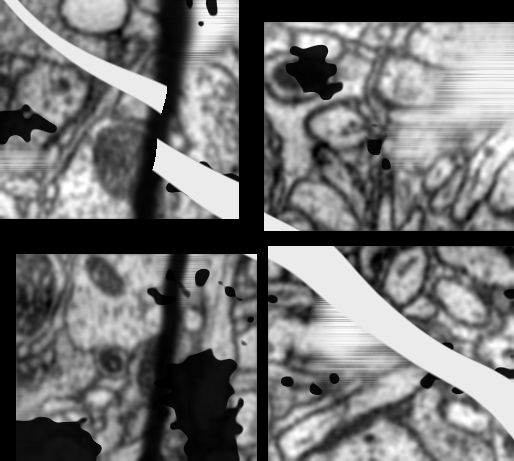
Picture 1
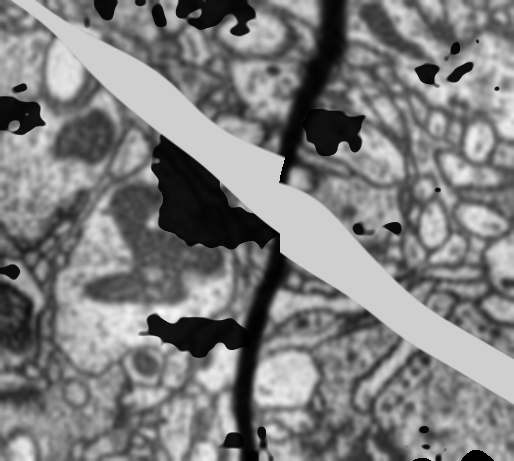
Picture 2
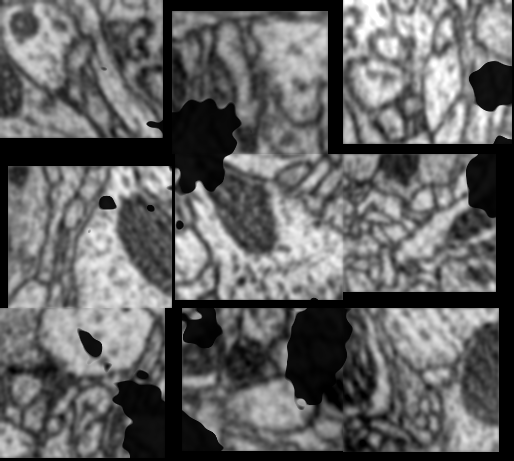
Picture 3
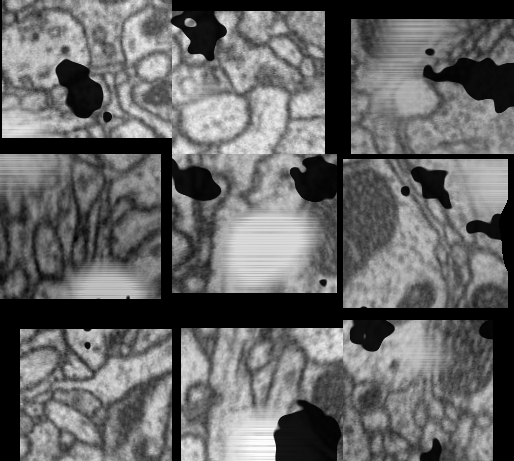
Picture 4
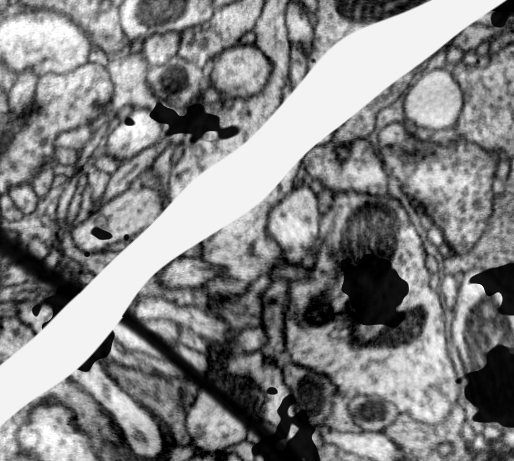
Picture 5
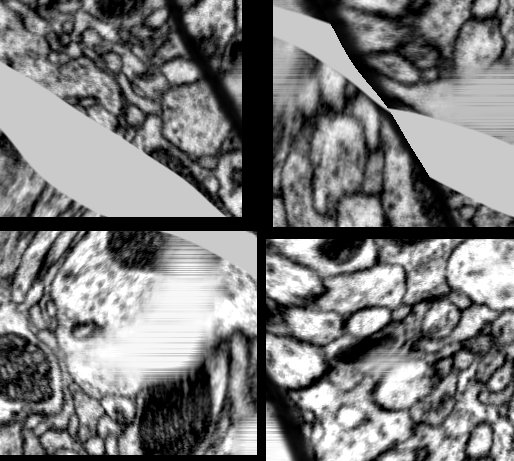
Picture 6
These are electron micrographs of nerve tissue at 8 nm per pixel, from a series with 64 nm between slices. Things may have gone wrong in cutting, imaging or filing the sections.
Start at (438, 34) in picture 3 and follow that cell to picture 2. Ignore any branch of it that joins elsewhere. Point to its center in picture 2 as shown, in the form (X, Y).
(423, 190)

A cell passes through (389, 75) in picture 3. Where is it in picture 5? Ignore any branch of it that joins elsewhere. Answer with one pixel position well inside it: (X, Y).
(179, 272)

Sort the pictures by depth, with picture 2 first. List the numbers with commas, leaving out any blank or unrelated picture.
2, 5, 1, 4, 6, 3

